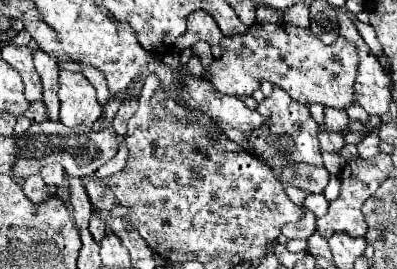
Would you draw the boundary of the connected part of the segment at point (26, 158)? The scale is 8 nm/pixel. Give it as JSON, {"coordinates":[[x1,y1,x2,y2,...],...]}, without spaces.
{"coordinates":[[38,123,32,125,26,135,18,139,18,163,16,163,16,173,20,177,36,175,40,165,46,163,60,163,68,175,72,177,86,177,92,175,96,169,100,169,106,161,110,161,118,151,118,139,114,135,112,127,106,127,102,131,92,131,90,127,82,125,78,129,70,129,62,123]]}

